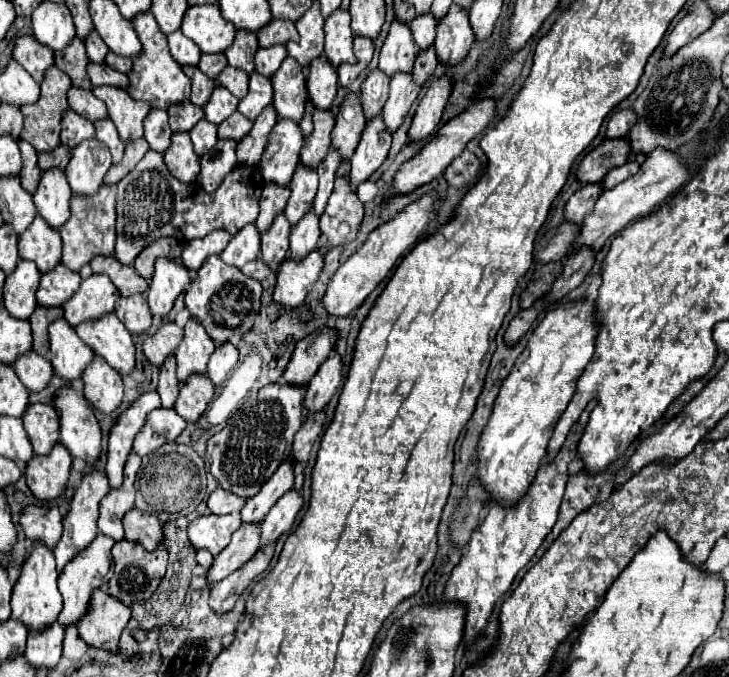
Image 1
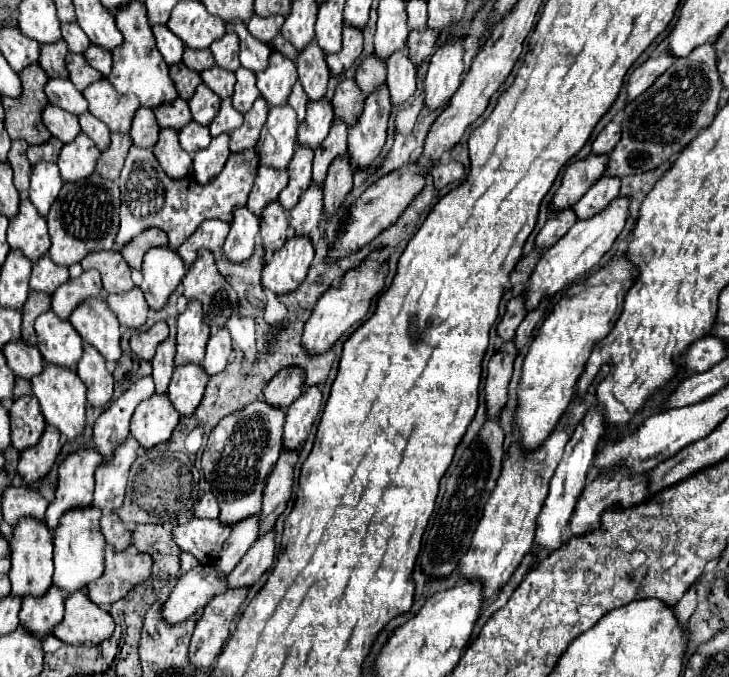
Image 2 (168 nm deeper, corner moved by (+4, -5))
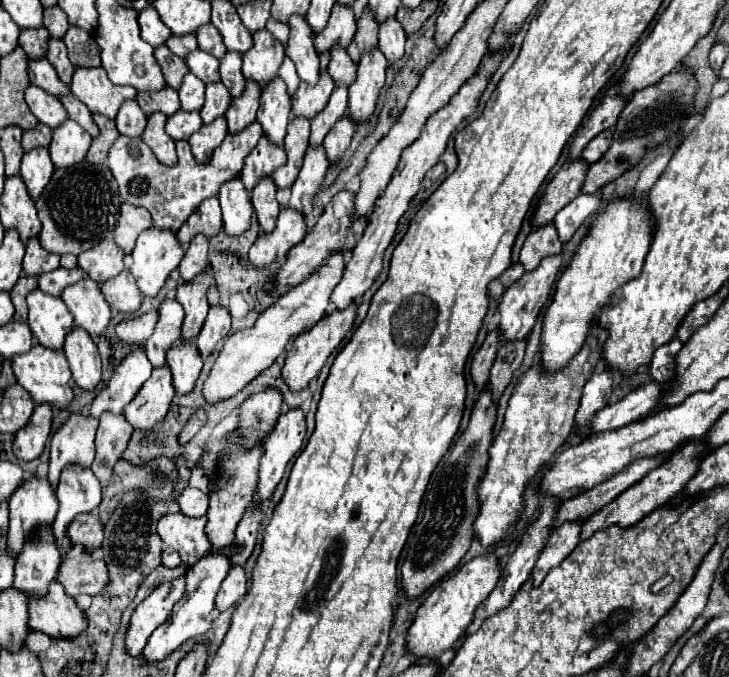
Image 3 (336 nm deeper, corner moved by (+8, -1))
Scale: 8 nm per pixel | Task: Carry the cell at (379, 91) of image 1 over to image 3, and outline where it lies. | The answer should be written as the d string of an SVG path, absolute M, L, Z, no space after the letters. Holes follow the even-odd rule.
M367 8L361 16L361 20L357 20L357 34L347 50L347 54L353 58L355 64L359 64L361 56L373 48L377 48L379 44L379 38L377 38L377 32L379 32L379 26L377 22L373 20L373 12Z

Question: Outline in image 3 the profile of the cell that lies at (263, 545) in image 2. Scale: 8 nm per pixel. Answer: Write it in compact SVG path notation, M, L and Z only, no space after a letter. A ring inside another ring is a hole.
M233 566L227 574L227 578L221 584L221 590L215 598L215 608L219 612L227 610L231 604L235 604L239 598L243 598L247 592L247 574L243 566Z

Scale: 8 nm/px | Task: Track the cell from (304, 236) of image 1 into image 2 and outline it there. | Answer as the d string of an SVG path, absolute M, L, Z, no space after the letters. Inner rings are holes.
M311 182L311 186L301 194L297 206L289 210L289 226L293 236L307 236L313 228L317 228L323 214L323 186Z

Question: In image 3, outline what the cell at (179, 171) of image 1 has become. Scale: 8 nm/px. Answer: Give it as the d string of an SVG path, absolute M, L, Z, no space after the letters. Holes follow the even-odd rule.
M151 114L145 134L141 136L143 142L153 150L157 160L165 166L177 164L177 152L175 152L175 140L165 132L165 114Z

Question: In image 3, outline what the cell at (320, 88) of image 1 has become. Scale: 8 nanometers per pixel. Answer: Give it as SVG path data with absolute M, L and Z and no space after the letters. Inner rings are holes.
M297 16L289 20L289 28L291 28L291 36L285 52L295 62L299 78L315 86L319 82L319 54L313 46L313 30L305 22L305 18L297 18Z

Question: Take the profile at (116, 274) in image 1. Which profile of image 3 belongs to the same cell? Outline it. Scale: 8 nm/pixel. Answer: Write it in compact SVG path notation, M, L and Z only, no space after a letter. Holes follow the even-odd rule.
M113 240L99 242L93 250L87 250L85 254L77 256L79 268L83 268L87 276L97 284L105 284L107 280L121 274L125 270L123 258L125 252Z

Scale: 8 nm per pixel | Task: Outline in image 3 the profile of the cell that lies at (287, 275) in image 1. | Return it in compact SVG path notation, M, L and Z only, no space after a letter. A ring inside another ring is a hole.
M281 210L277 218L277 228L269 234L257 238L257 242L249 250L249 262L253 266L265 268L277 262L279 258L287 258L289 250L307 236L305 218L301 214L293 214L293 210Z

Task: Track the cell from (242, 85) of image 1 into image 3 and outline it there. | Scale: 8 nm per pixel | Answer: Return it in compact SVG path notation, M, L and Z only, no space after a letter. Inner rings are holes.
M195 50L193 54L189 54L189 58L185 58L189 70L203 80L205 84L215 84L219 82L219 60L213 58L211 54L205 54L203 50Z

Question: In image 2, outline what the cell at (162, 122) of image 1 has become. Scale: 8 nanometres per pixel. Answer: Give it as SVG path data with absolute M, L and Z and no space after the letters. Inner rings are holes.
M151 108L137 110L131 130L129 130L129 136L137 146L143 146L143 148L155 146L155 142L159 138L159 126L157 126L157 120L155 120L155 114Z

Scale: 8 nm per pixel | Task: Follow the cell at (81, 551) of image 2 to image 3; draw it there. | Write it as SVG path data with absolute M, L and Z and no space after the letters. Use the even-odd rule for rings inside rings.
M69 466L61 476L57 488L59 512L53 522L55 544L61 554L67 554L73 548L71 538L67 536L67 528L77 514L93 512L101 504L101 484L93 478L91 470L79 470L77 466Z

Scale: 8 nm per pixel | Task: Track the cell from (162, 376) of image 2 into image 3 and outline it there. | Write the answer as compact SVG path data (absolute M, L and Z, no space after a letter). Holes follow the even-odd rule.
M165 300L159 308L159 322L155 326L153 336L145 342L145 354L155 368L163 368L167 364L167 350L179 338L183 322L183 310L177 300Z

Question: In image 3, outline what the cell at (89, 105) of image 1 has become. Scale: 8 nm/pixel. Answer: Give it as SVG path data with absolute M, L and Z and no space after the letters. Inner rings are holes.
M47 58L29 60L29 78L31 78L31 84L37 84L39 88L47 90L55 98L71 94L69 86L59 80L57 70L51 66L51 62Z

